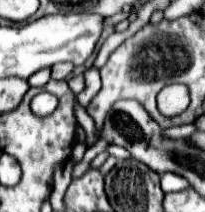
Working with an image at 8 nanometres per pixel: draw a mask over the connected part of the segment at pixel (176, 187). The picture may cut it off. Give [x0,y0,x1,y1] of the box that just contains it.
[161,173,187,193]

